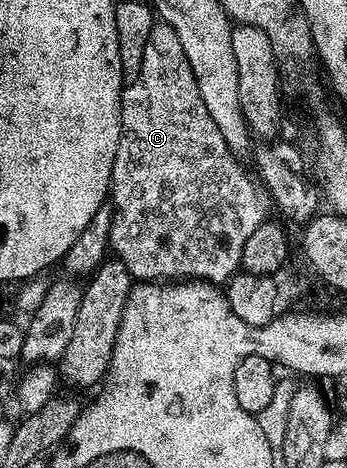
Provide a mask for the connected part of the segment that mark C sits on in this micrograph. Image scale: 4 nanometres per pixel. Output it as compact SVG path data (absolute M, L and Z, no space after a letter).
M158 22L154 28L151 27L146 34L146 41L142 43L142 66L137 69L134 81L125 85L122 94L122 133L120 134L120 146L116 150L116 162L112 166L112 178L110 179L109 203L112 205L111 230L109 247L117 259L124 262L124 266L129 270L131 277L138 282L174 282L179 278L186 280L205 280L219 286L225 285L226 281L239 271L242 254L244 252L244 242L248 240L252 230L260 226L268 219L268 196L263 185L241 164L239 157L228 146L224 140L216 122L208 114L207 106L200 96L197 88L197 80L193 76L192 66L189 65L188 58L185 57L184 49L180 44L176 31L172 26Z

